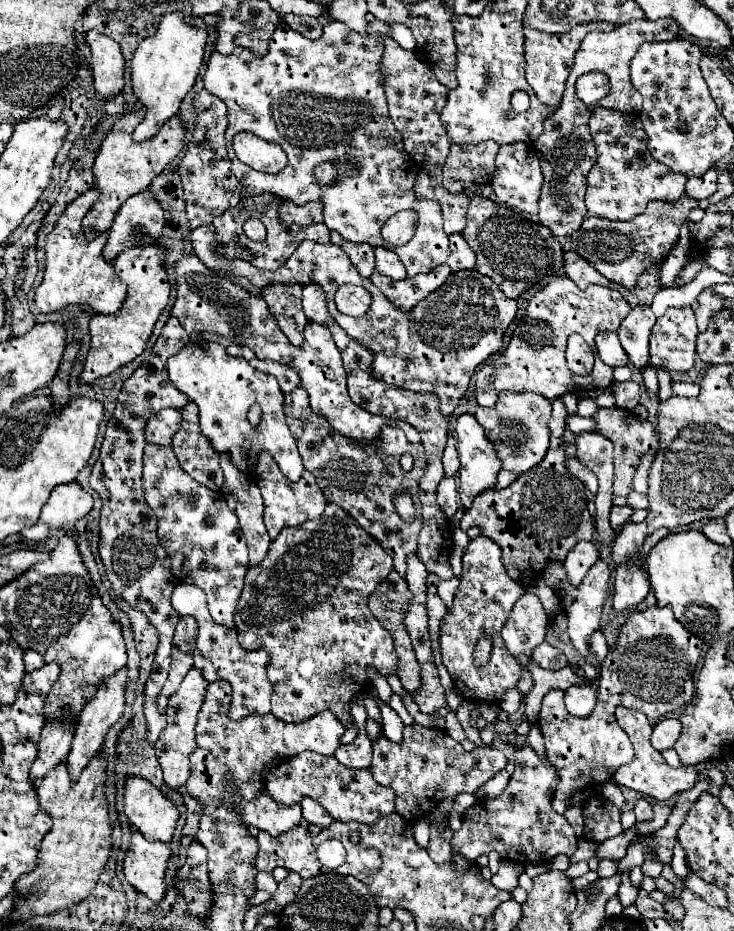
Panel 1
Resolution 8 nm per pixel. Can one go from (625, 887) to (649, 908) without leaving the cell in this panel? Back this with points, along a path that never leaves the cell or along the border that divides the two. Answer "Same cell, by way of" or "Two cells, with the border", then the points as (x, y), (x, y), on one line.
Two cells, with the border (633, 907), (635, 905), (635, 901), (637, 900), (639, 889)

